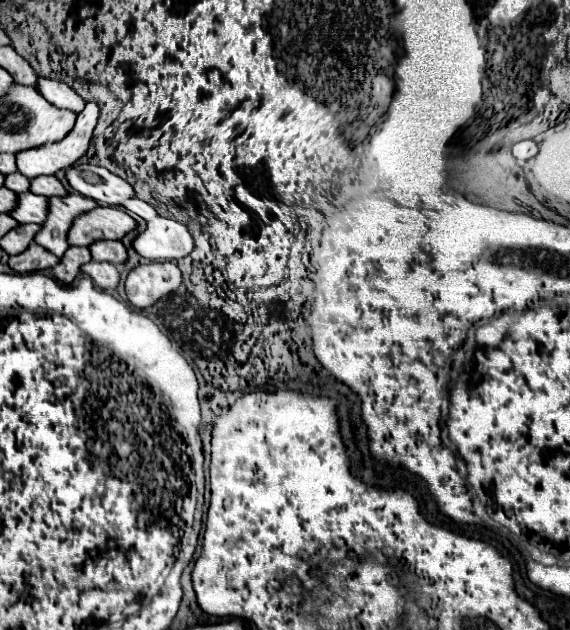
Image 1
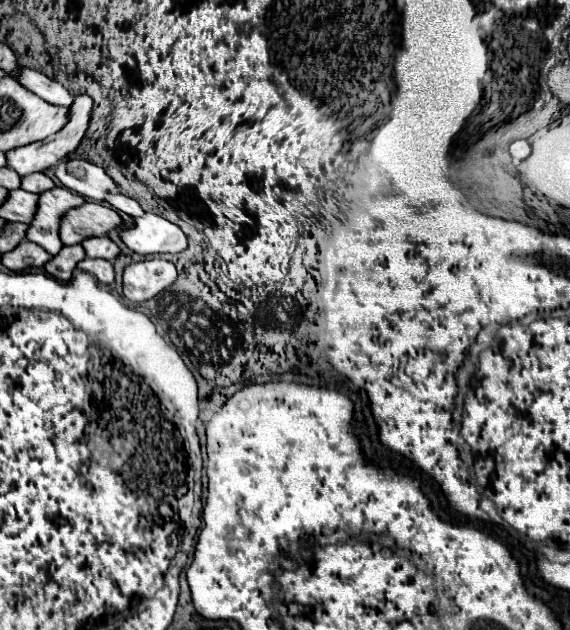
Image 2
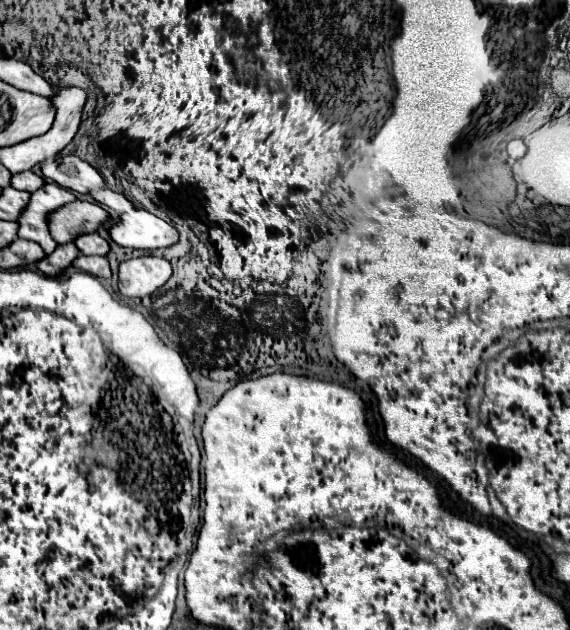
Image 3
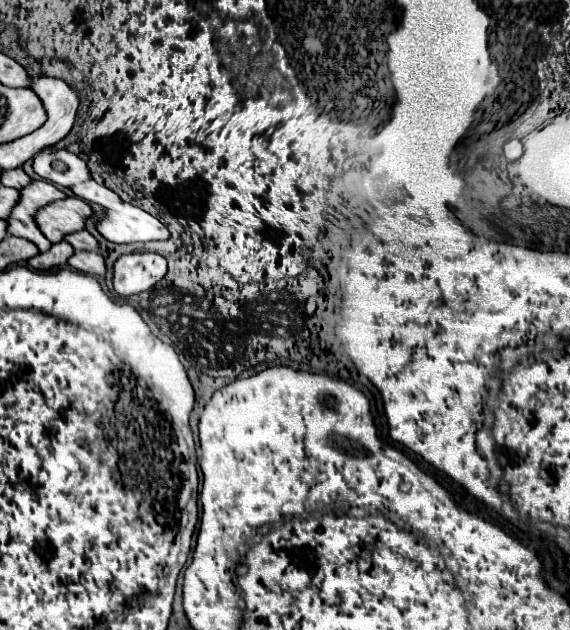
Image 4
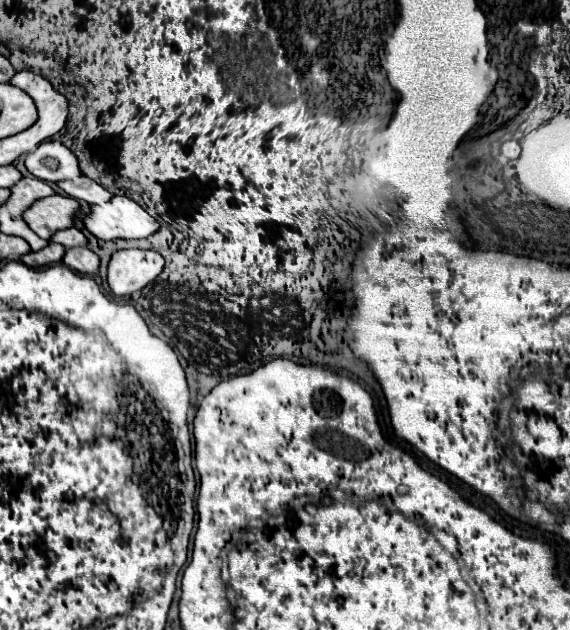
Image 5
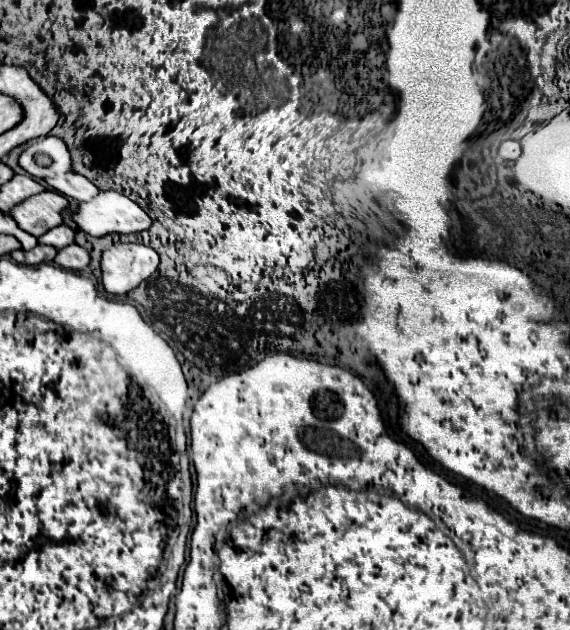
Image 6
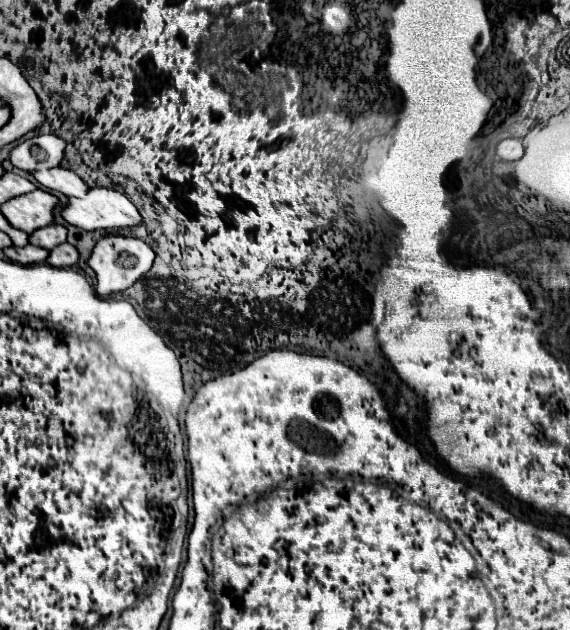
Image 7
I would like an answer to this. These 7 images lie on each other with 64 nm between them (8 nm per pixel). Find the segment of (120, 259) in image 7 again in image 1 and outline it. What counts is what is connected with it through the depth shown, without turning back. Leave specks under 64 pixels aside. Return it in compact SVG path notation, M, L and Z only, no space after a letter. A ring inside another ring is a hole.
M172 262L138 264L128 272L126 296L132 306L150 308L162 296L174 292L182 282L182 274Z

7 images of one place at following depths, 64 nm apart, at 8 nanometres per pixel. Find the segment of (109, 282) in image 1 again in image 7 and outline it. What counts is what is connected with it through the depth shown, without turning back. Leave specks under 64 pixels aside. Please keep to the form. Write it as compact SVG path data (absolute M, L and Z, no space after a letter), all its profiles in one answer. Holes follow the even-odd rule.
M68 242L52 248L48 254L48 260L46 260L46 264L58 266L58 268L68 268L76 262L78 262L78 250L74 246L70 246Z

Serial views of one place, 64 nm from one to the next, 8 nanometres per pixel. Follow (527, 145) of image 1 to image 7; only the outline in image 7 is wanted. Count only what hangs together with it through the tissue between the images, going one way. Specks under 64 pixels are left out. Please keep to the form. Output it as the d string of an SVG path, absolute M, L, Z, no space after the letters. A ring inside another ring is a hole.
M506 138L502 140L498 146L496 146L496 154L502 158L502 160L518 160L522 154L524 154L524 148L522 148L522 142L516 140L516 138Z

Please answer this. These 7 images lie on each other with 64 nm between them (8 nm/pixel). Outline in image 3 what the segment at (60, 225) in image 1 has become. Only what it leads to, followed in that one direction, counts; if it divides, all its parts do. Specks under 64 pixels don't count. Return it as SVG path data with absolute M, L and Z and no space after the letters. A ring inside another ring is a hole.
M46 182L44 188L30 192L28 208L24 208L24 212L20 212L20 220L16 220L18 238L32 240L40 244L46 254L50 254L56 248L56 242L48 232L48 214L72 200L76 200L76 196L54 182Z

